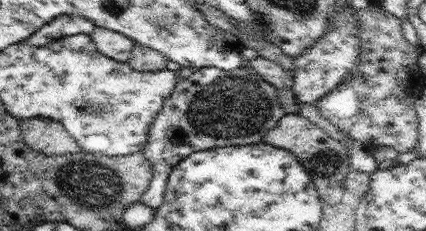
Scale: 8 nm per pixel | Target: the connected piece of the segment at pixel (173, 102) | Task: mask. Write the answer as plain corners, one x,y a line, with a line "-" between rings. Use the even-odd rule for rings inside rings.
247,65
234,70
204,67
194,70
187,78
179,78
173,93
164,101
161,111
150,125
149,137
142,151
151,165
153,177
147,191
141,197
141,202
153,210
161,207
167,178
171,175
173,167
184,161
185,157
197,151
215,149
220,146
261,143
265,134
271,131
285,114
277,100
276,87
265,82
262,76

